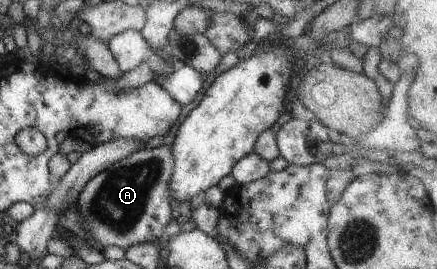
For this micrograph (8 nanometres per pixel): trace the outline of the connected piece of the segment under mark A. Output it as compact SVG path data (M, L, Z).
M162 144L155 148L140 148L139 150L132 152L130 155L127 155L125 158L122 158L121 160L114 162L112 165L109 165L108 167L106 167L106 169L103 169L96 175L93 175L84 184L82 191L77 195L76 209L78 210L78 213L81 215L81 224L83 225L83 230L87 233L87 237L88 233L90 233L90 239L92 239L92 241L96 243L96 245L100 245L100 247L106 247L107 245L116 245L122 249L125 249L125 247L140 242L151 241L158 243L157 239L160 239L164 227L168 223L168 220L171 219L169 204L169 200L171 199L171 193L167 188L167 183L170 179L170 176L172 175L171 171L173 168L173 155L171 154L170 147L171 145L167 146Z

